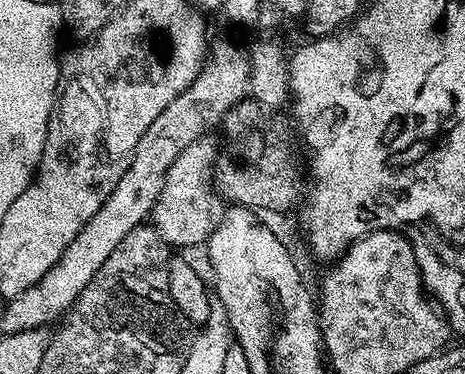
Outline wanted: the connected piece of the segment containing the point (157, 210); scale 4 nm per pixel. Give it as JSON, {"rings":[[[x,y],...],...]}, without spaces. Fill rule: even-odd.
{"rings":[[[208,137],[196,139],[177,157],[166,173],[162,193],[152,206],[151,226],[155,227],[169,248],[207,244],[224,216],[226,203],[216,192],[212,181],[218,147],[210,140]]]}

